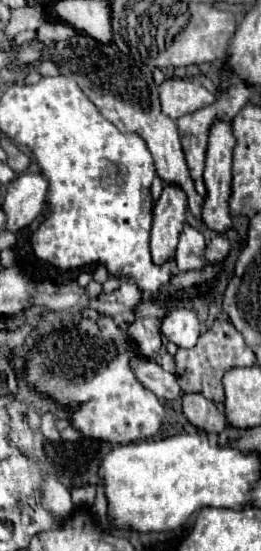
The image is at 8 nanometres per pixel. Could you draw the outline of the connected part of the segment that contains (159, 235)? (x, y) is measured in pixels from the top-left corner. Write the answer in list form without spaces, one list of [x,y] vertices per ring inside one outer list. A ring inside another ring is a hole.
[[[165,186],[161,198],[155,202],[151,228],[151,256],[153,264],[161,266],[175,258],[179,234],[185,222],[187,196],[177,186]]]

